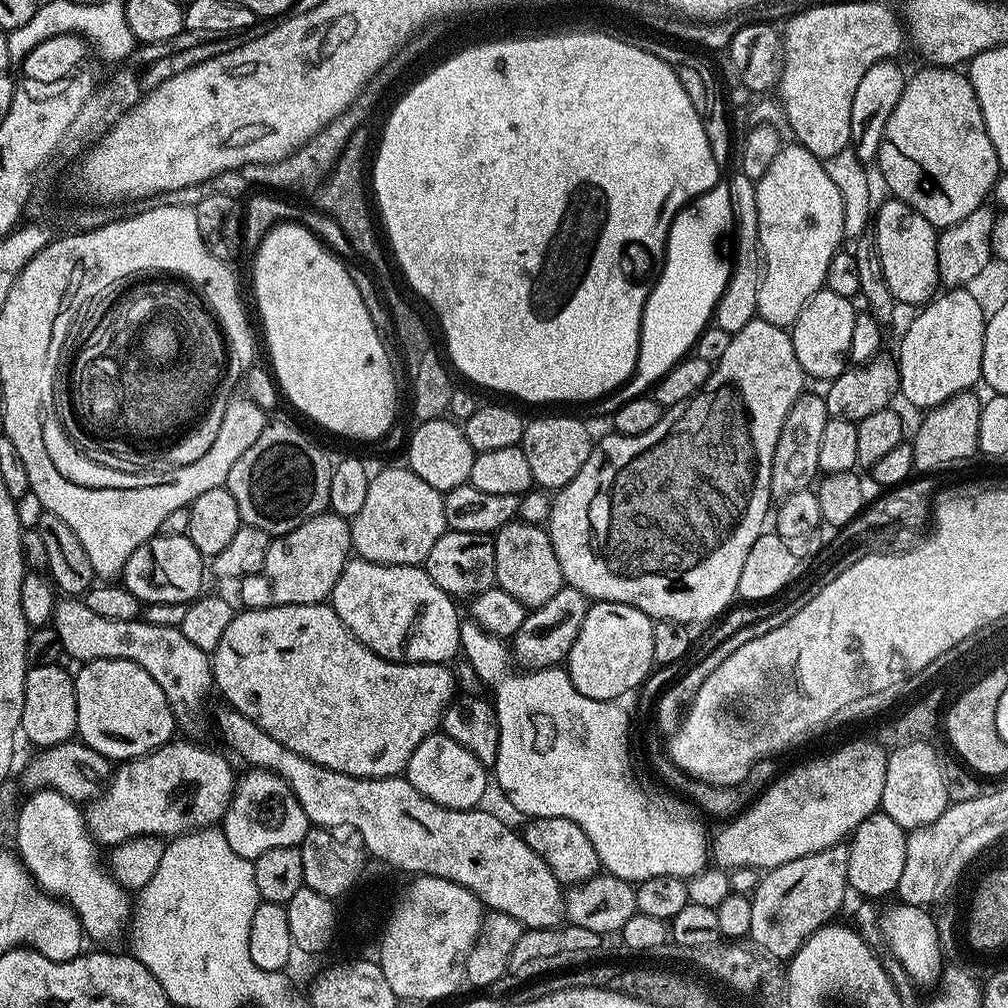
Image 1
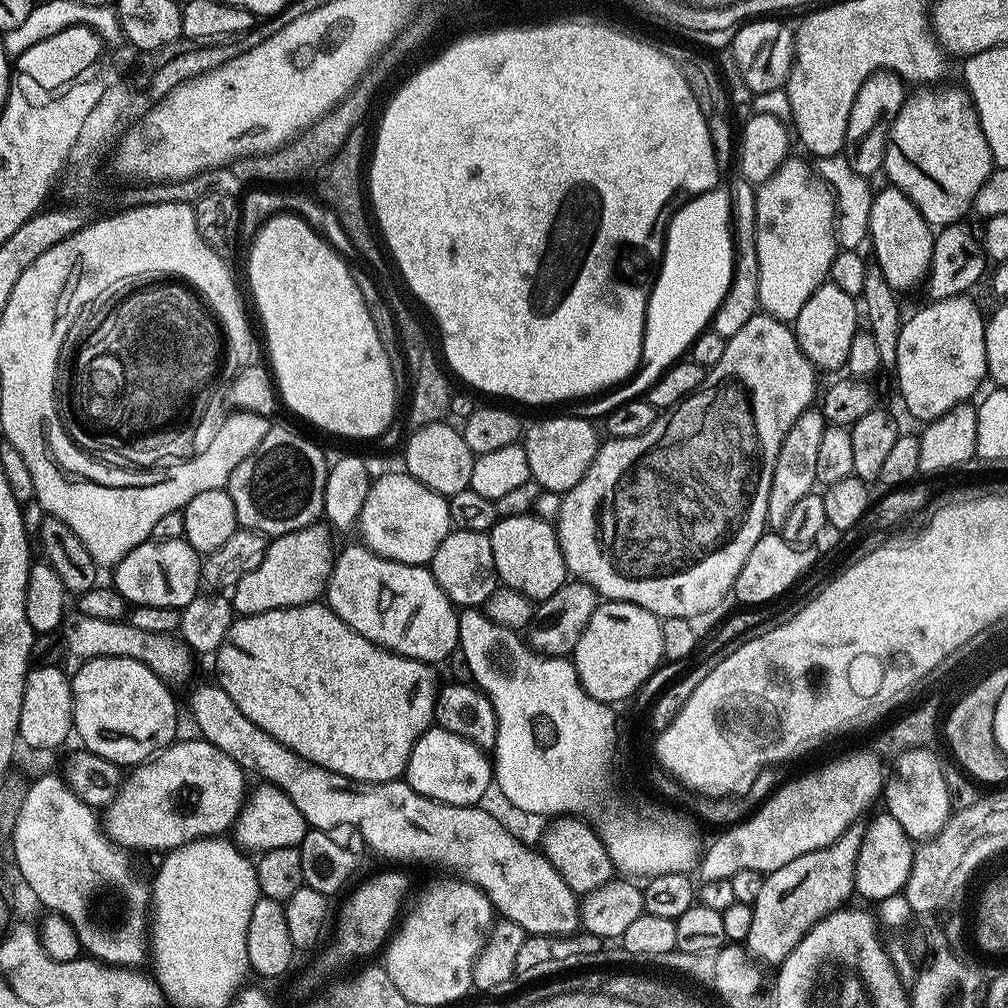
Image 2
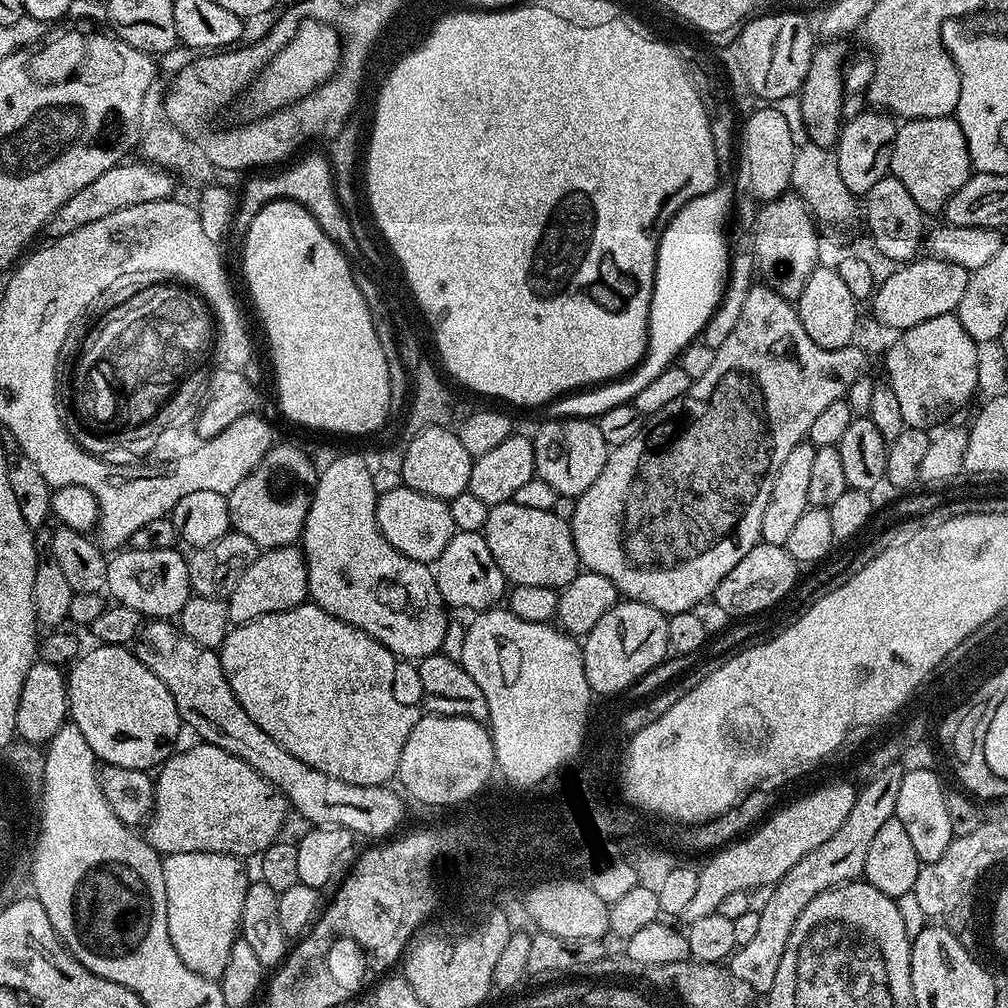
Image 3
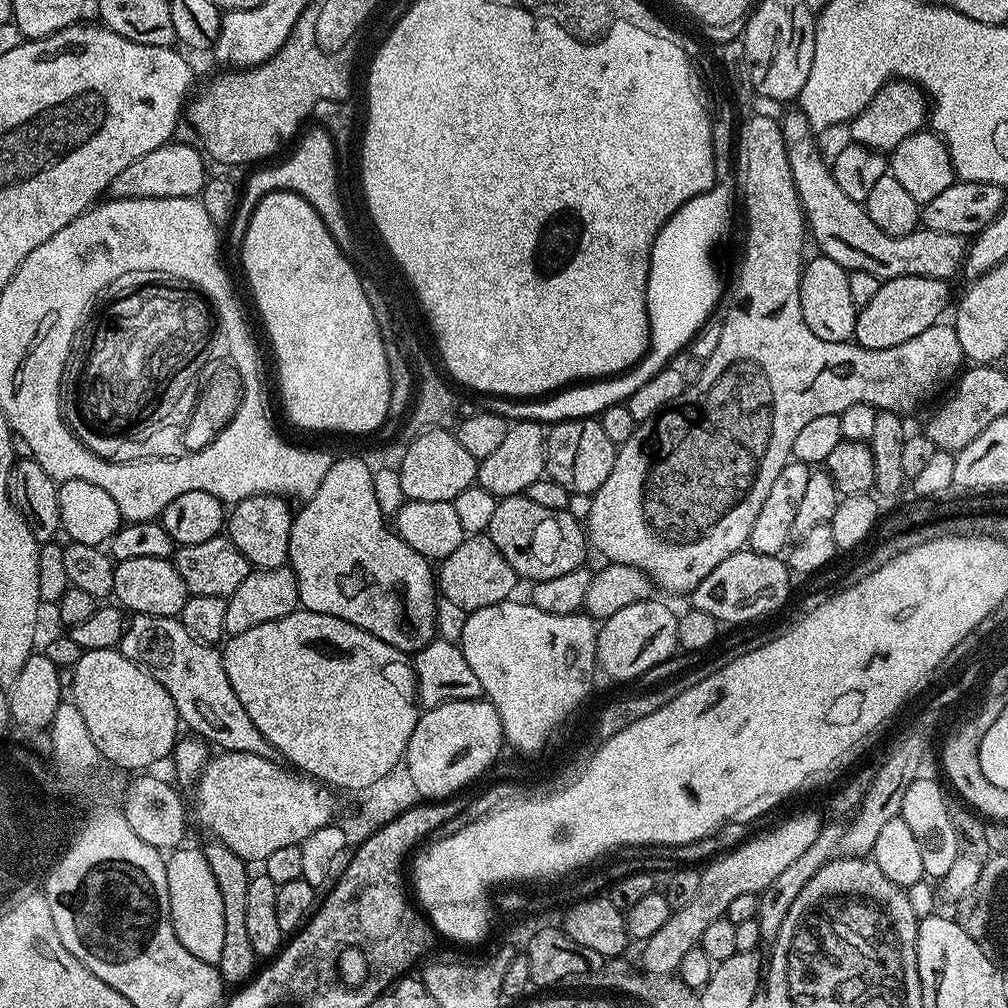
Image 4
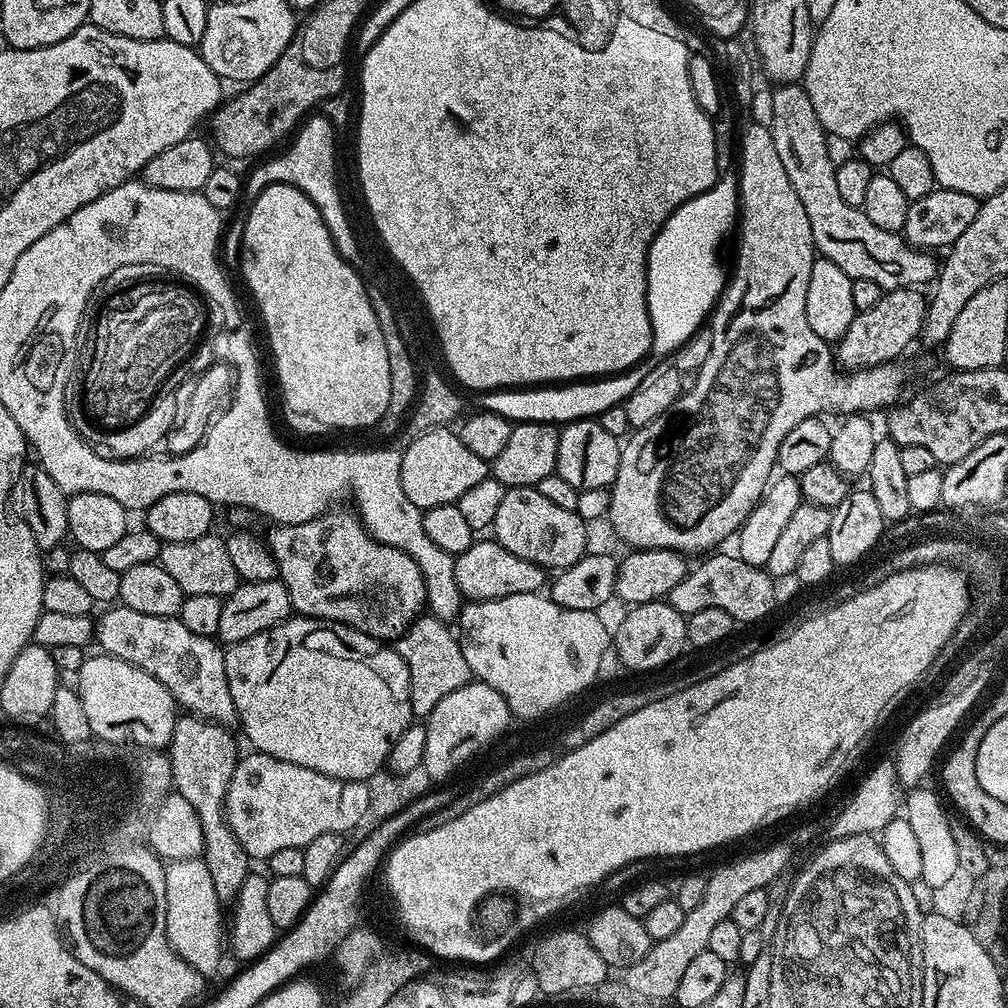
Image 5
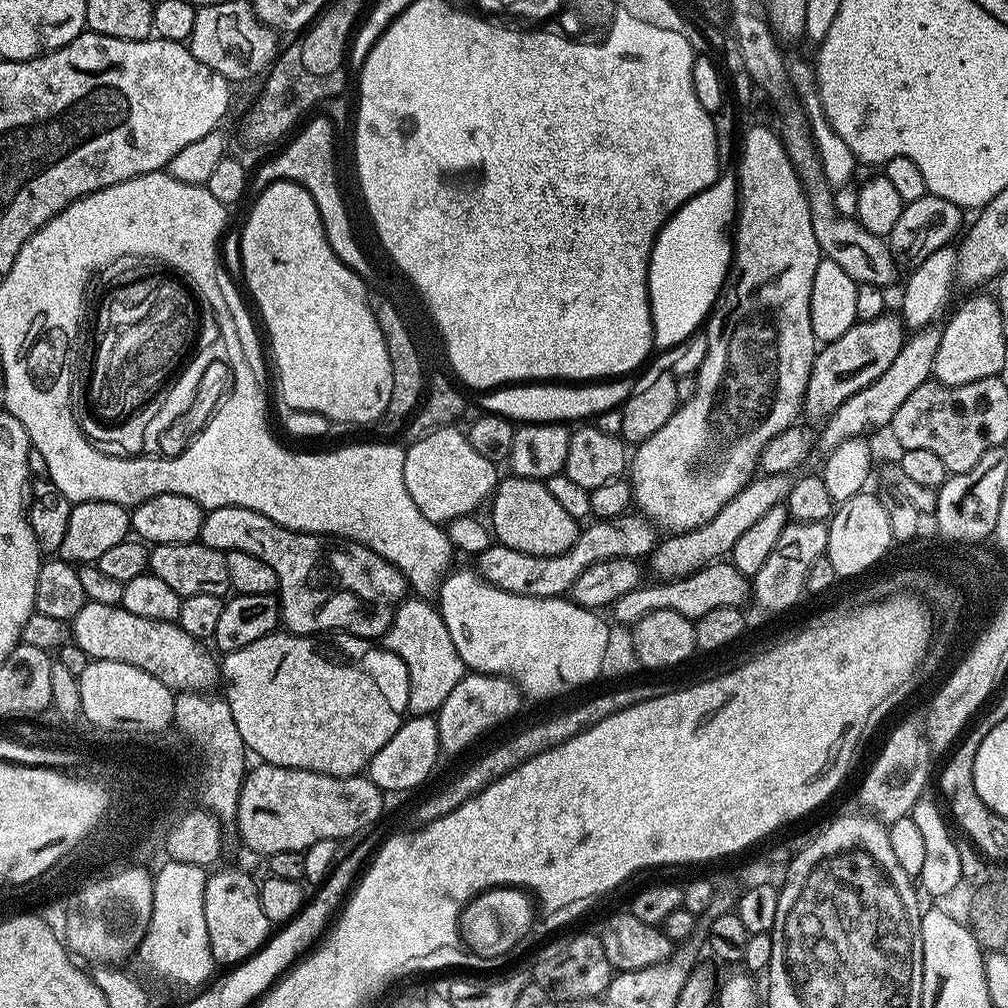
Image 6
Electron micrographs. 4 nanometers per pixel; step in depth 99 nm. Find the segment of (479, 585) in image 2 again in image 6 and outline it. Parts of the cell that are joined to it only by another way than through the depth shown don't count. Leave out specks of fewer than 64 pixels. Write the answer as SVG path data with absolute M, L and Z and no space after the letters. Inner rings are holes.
M644 514L632 515L618 516L614 522L597 519L592 522L596 524L589 523L587 525L589 528L585 532L583 529L577 535L576 544L557 556L522 554L522 550L514 550L505 544L493 542L488 549L482 550L478 555L480 562L478 570L484 579L510 594L534 598L563 597L571 589L572 583L582 574L582 570L594 566L594 562L619 556L644 558L655 549L658 543L657 525Z

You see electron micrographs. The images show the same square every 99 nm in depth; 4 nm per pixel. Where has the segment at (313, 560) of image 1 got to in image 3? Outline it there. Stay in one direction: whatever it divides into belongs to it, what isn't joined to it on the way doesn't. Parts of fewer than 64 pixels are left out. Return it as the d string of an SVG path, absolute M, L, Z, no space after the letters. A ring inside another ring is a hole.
M299 547L270 548L257 555L254 566L242 574L242 582L227 597L228 619L233 625L245 624L271 612L296 608L309 599L308 567Z

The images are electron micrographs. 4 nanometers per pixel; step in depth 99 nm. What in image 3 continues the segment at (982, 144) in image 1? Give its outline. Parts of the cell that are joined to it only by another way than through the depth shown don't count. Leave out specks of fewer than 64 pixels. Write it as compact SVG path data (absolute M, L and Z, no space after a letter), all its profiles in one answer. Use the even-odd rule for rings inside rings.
M952 116L905 120L897 127L890 172L910 190L910 198L926 214L943 210L954 190L963 186L973 171L962 126Z

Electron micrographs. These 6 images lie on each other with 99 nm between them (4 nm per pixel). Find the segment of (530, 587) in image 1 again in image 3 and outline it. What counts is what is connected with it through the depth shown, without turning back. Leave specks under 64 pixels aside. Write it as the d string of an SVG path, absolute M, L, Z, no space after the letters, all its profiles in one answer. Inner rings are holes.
M515 502L493 504L489 507L483 534L490 554L494 554L494 562L498 562L498 570L502 570L509 585L563 590L582 570L571 523L558 518L552 510L534 510Z

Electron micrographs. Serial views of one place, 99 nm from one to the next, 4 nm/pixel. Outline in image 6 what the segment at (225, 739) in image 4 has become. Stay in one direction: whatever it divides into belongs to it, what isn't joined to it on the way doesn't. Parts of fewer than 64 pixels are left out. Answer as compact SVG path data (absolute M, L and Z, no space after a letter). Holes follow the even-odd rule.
M89 602L78 610L78 614L70 621L72 628L71 639L82 650L86 650L89 661L105 660L106 662L126 662L138 666L138 670L146 670L154 678L173 690L204 690L218 678L218 660L207 652L201 641L195 640L186 630L180 628L179 623L171 620L155 620L154 618L138 618L138 614L130 614L122 606L103 604L102 602Z

